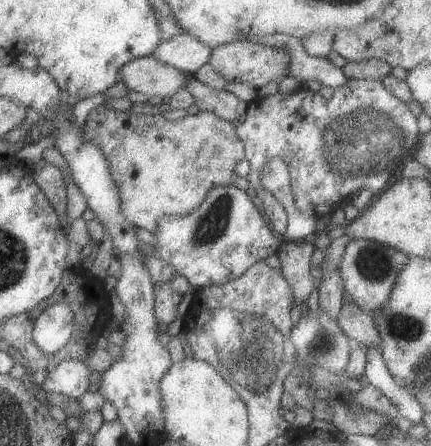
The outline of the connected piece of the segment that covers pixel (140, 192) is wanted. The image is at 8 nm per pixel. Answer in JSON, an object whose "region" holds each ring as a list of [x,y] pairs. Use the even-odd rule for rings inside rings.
{"region":[[[100,105],[88,112],[80,130],[84,132],[84,140],[99,147],[108,160],[123,218],[133,227],[151,233],[159,217],[187,214],[200,205],[211,187],[231,185],[235,176],[233,167],[244,158],[244,146],[235,134],[236,128],[209,111],[198,110],[193,115],[168,121],[155,111],[151,114],[122,112]]]}

